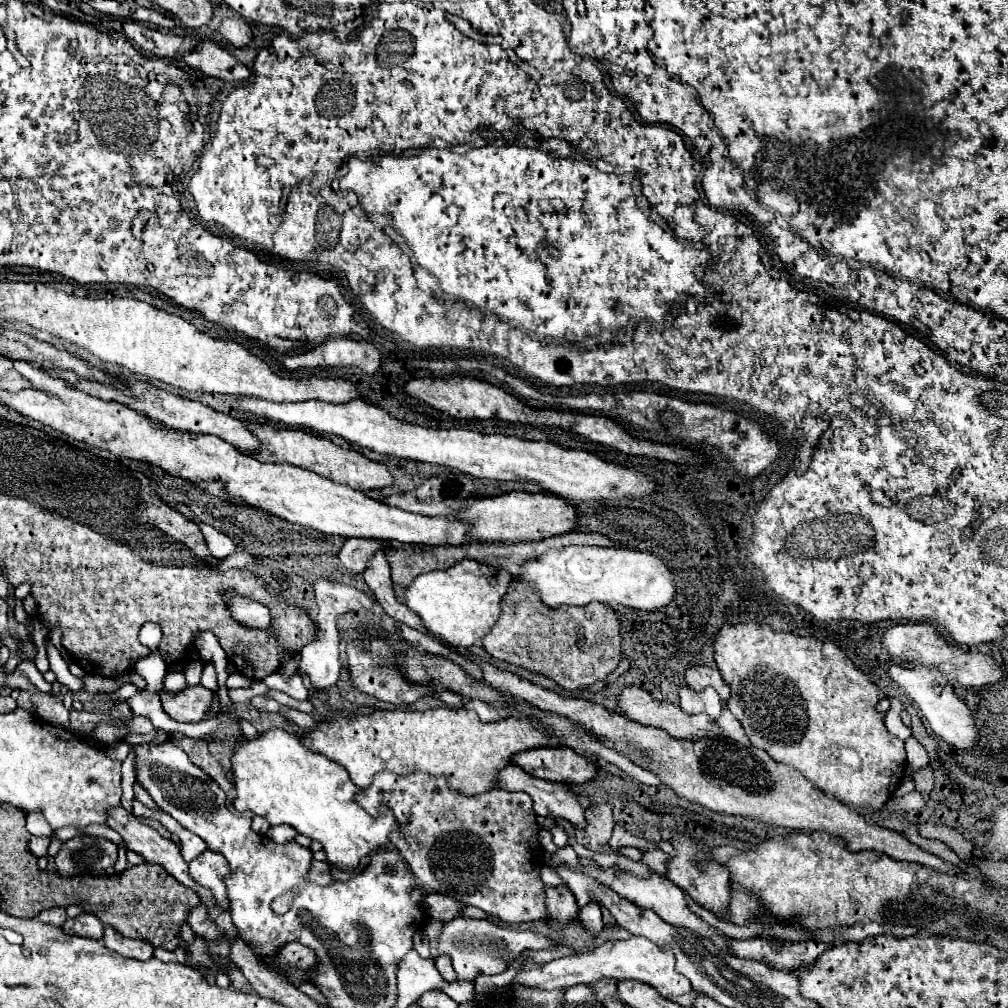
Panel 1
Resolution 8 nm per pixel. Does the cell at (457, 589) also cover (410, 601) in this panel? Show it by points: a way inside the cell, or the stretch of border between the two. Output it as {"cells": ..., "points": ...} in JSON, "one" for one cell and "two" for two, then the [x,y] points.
{"cells":"one","points":[[426,591]]}

